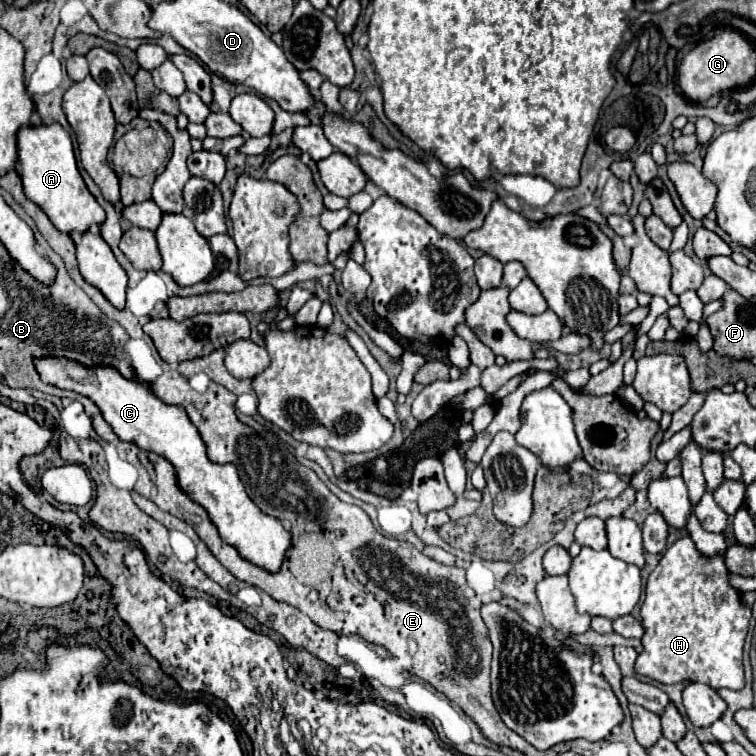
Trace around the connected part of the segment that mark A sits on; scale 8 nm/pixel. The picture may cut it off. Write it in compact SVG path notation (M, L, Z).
M30 126L18 132L18 160L20 178L26 196L38 204L50 222L64 234L84 234L92 224L104 222L104 208L88 192L74 158L74 146L70 134L60 126Z

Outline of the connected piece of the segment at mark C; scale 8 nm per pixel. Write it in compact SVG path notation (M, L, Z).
M56 356L34 358L34 366L46 384L88 396L100 408L104 420L112 426L120 440L164 456L174 466L180 488L194 502L208 510L208 516L216 524L222 540L236 546L242 558L266 568L268 572L280 570L284 554L290 548L290 532L280 524L278 518L266 516L250 500L234 464L214 464L208 460L206 444L182 406L170 406L162 402L142 382L124 378L114 366L84 366L82 362Z

